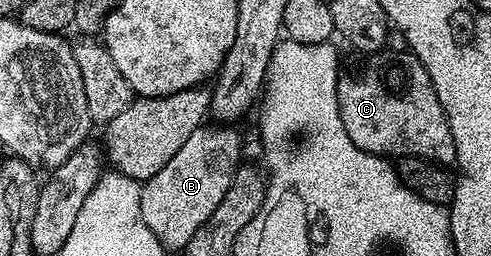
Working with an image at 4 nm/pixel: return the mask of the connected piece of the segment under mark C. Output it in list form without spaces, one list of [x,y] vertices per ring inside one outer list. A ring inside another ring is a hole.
[[[409,52],[390,54],[386,58],[386,74],[378,66],[370,66],[359,74],[343,73],[338,80],[338,107],[340,120],[344,120],[344,132],[352,144],[369,154],[379,154],[387,160],[400,158],[424,158],[439,164],[450,164],[456,159],[456,148],[444,108],[432,88],[432,80],[416,55]]]

